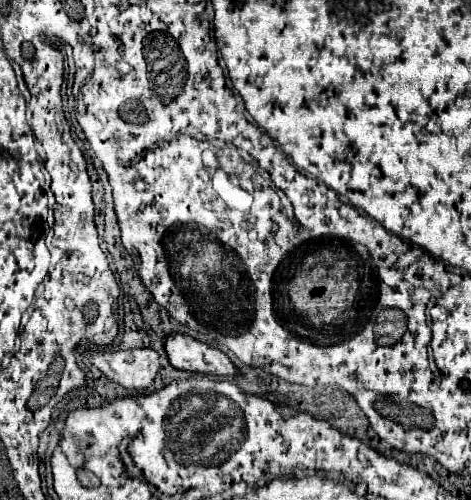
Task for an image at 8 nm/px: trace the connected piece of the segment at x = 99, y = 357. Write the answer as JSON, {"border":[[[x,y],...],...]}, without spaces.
{"border":[[[151,347],[117,353],[95,353],[89,361],[107,379],[119,383],[125,389],[137,391],[147,389],[159,371],[159,355]]]}

